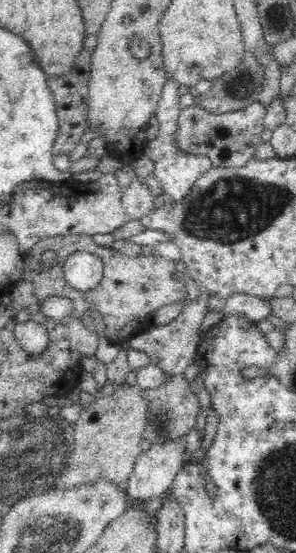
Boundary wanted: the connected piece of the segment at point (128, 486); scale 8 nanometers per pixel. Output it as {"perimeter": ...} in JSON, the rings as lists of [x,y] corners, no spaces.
{"perimeter":[[[183,441],[151,444],[148,450],[140,453],[124,485],[130,507],[134,503],[160,498],[171,487],[176,474],[190,463]]]}

